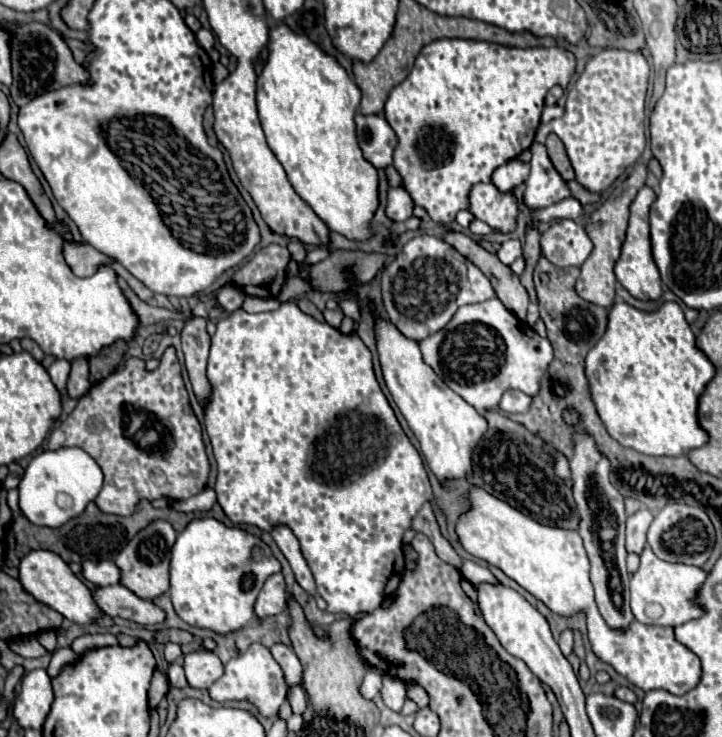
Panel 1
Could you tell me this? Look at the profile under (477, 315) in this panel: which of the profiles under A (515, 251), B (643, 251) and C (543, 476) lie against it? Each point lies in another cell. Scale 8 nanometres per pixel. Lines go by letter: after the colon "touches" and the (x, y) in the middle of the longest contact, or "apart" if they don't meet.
A: apart
B: apart
C: touches (488, 409)

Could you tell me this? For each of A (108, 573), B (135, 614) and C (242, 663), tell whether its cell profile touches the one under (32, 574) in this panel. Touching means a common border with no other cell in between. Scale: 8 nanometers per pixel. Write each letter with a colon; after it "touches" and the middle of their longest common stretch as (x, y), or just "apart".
A: touches (87, 582)
B: touches (95, 602)
C: apart

